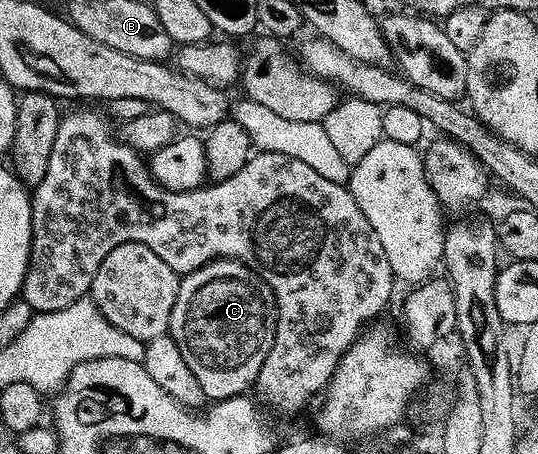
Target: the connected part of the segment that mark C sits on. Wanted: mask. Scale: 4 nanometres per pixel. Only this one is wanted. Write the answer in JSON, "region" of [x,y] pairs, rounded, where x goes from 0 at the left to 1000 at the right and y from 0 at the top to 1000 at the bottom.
{"region":[[[401,568],[396,577],[379,581],[372,590],[364,590],[355,604],[336,606],[331,641],[327,643],[327,670],[320,678],[320,696],[316,698],[316,725],[312,729],[318,744],[327,749],[327,767],[335,767],[335,784],[342,784],[342,793],[349,800],[349,811],[357,811],[357,828],[364,828],[364,837],[372,837],[372,855],[377,870],[390,881],[411,881],[414,877],[441,877],[455,870],[457,859],[474,848],[480,839],[480,822],[491,802],[491,793],[498,784],[504,758],[509,756],[509,705],[513,685],[504,650],[491,637],[489,623],[483,619],[472,597],[452,586],[446,577],[437,577],[433,568]]]}

